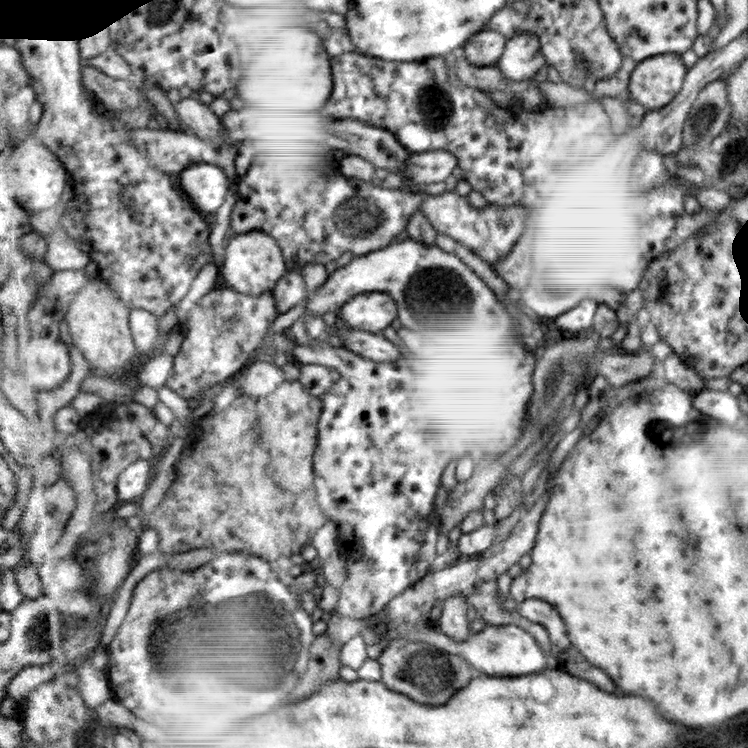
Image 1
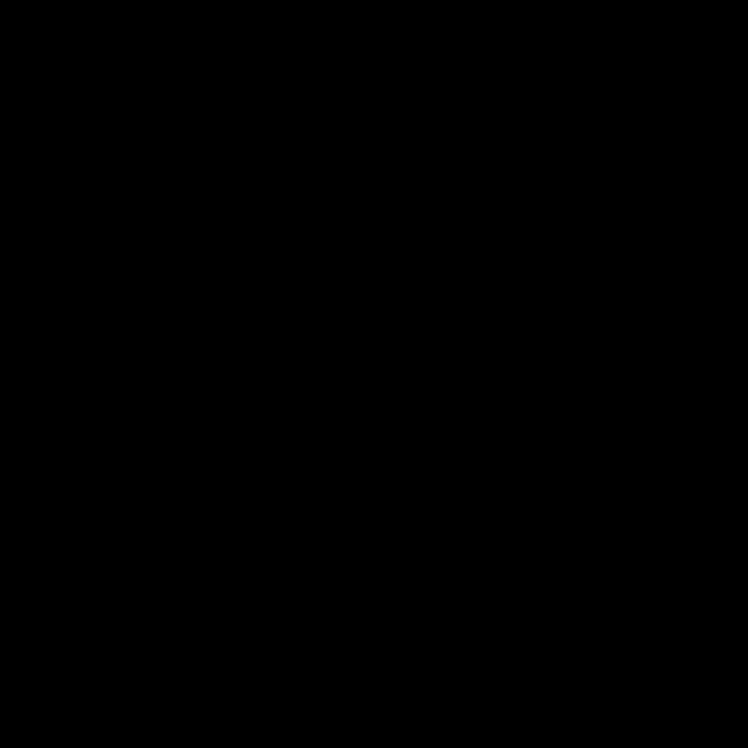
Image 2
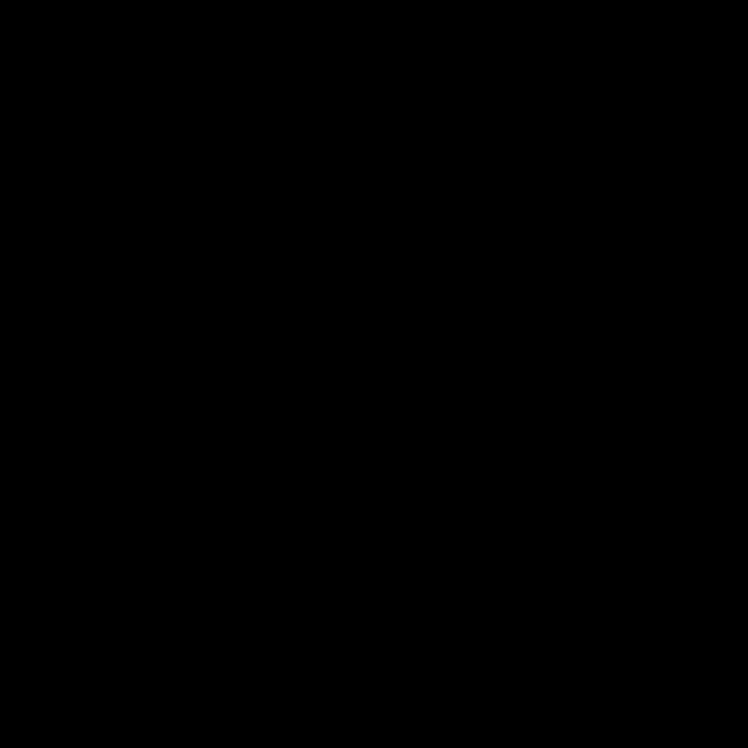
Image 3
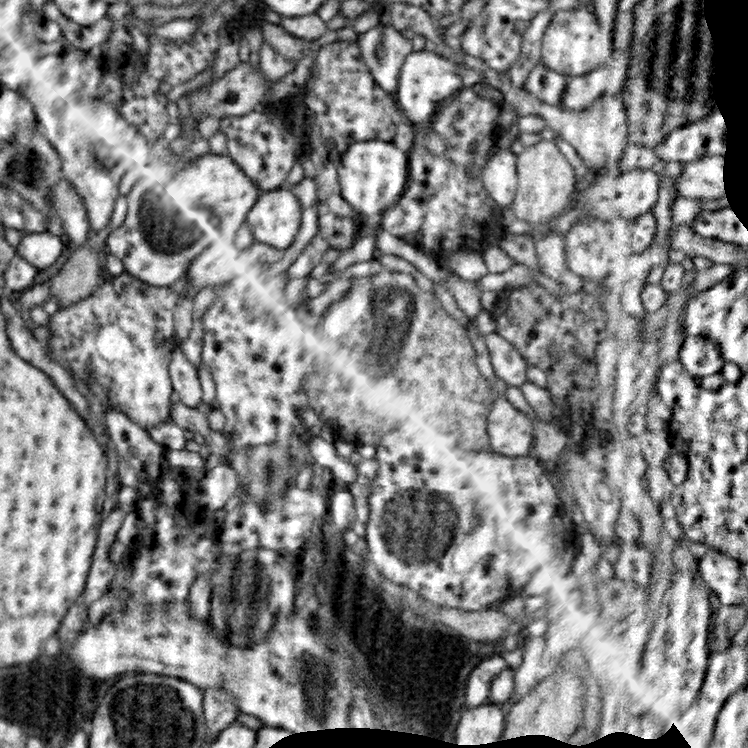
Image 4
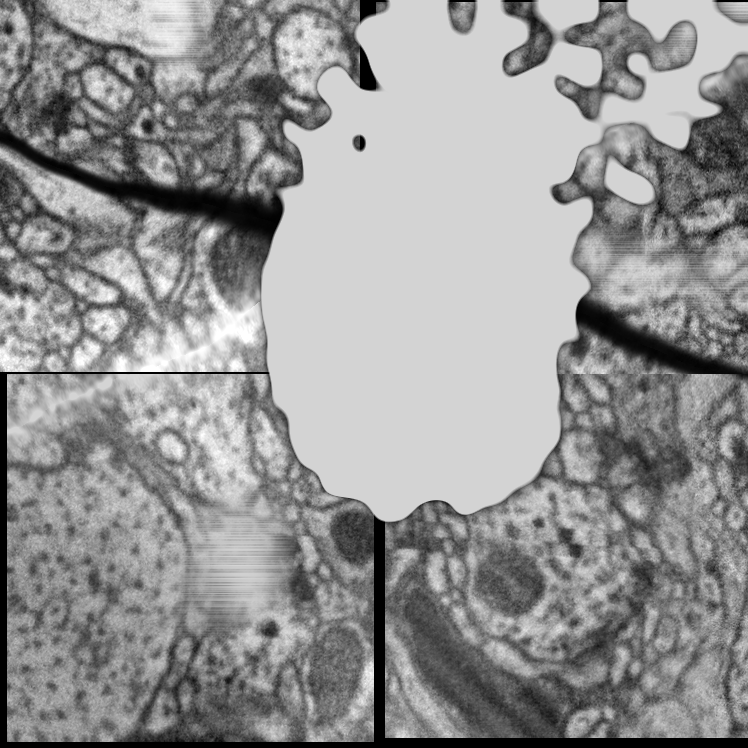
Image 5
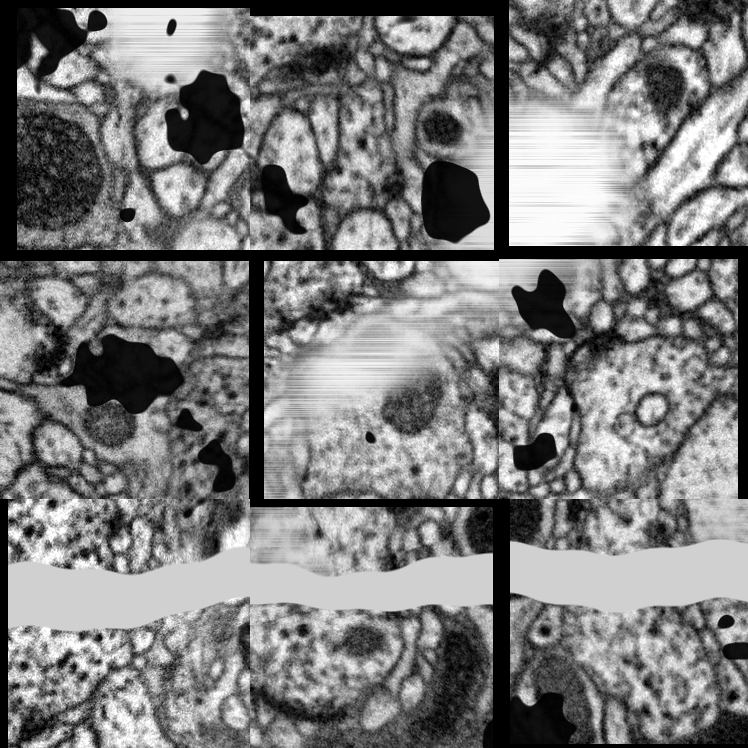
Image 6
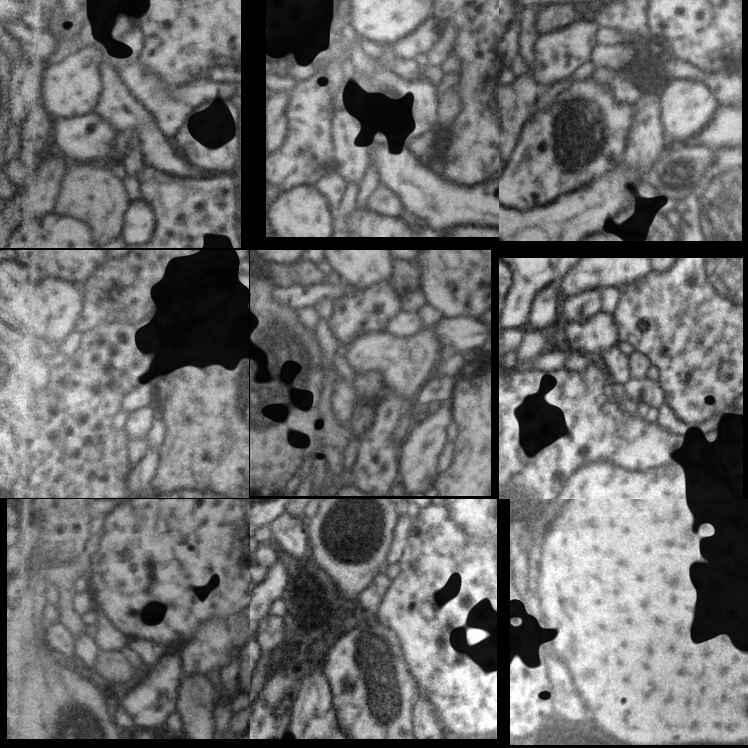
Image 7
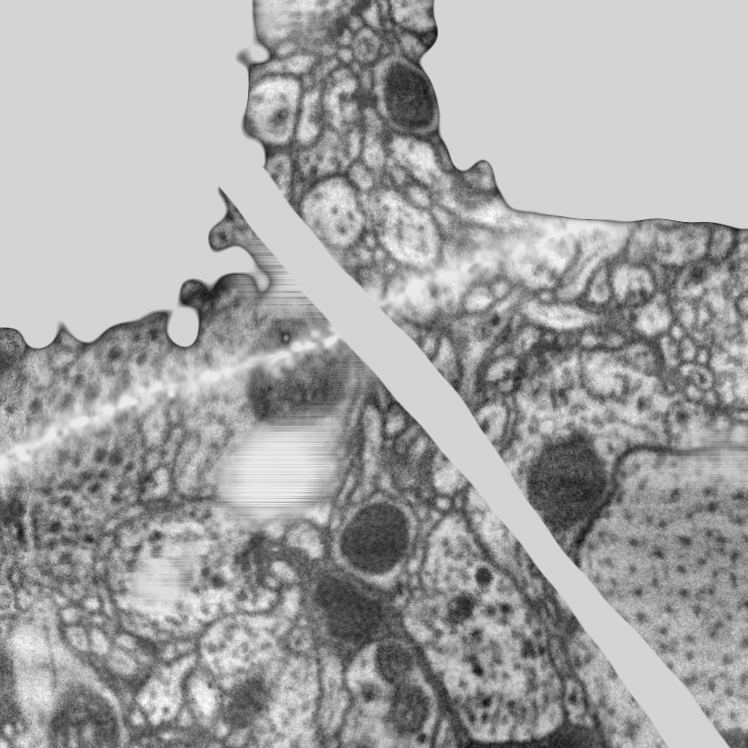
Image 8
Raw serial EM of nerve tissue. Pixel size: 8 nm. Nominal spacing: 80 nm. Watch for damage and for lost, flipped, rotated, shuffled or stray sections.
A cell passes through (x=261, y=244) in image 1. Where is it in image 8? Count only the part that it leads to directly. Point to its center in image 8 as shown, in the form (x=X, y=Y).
(x=329, y=210)

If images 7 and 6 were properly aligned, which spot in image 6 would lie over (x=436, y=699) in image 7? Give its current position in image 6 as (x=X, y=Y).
(x=625, y=720)

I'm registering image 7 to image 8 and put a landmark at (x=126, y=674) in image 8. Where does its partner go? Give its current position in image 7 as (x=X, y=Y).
(x=111, y=673)

